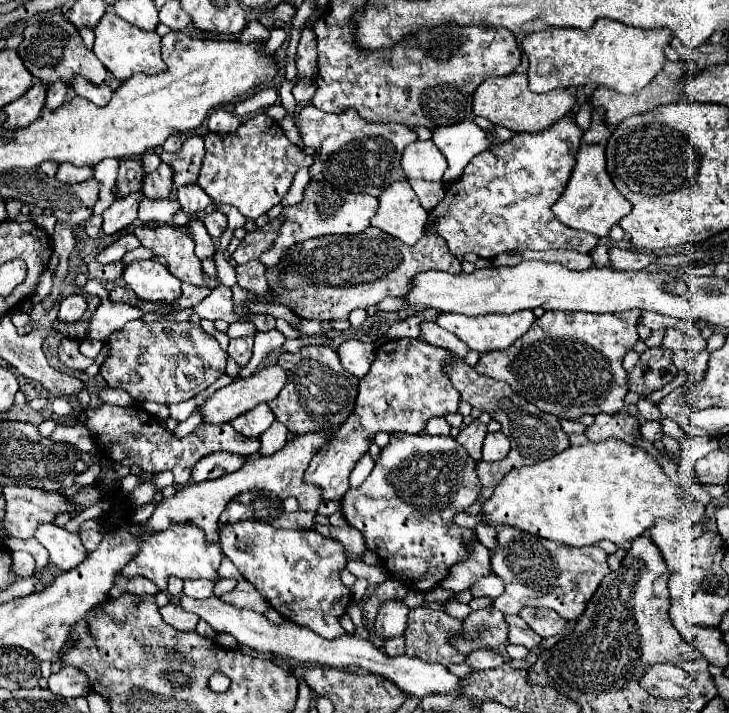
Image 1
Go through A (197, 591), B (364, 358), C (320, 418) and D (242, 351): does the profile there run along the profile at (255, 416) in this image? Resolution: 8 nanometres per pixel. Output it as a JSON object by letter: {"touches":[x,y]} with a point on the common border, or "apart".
{"A":"apart","B":"apart","C":{"touches":[271,411]},"D":"apart"}

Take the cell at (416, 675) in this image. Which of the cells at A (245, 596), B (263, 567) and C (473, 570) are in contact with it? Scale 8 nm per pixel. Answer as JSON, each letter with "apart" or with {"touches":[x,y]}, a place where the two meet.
{"A":{"touches":[241,607]},"B":{"touches":[314,631]},"C":"apart"}

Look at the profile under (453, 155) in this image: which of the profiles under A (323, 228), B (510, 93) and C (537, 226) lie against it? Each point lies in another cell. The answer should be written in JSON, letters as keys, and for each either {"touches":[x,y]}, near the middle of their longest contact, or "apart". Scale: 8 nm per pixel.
{"A":"apart","B":{"touches":[505,127]},"C":{"touches":[479,154]}}

